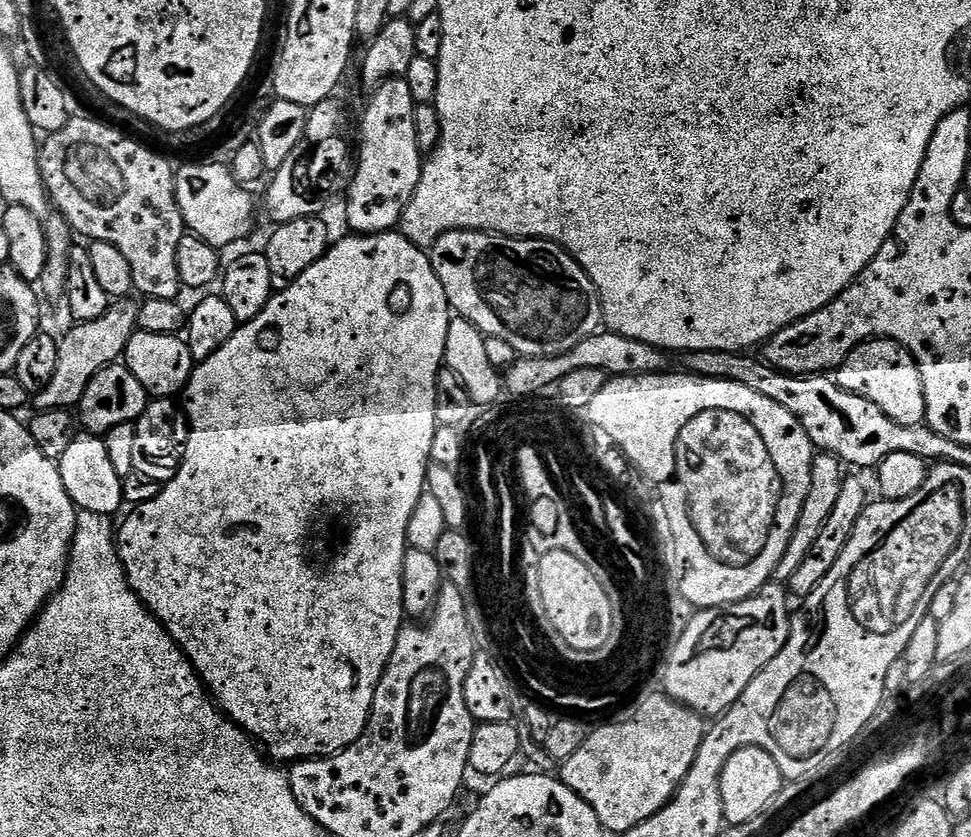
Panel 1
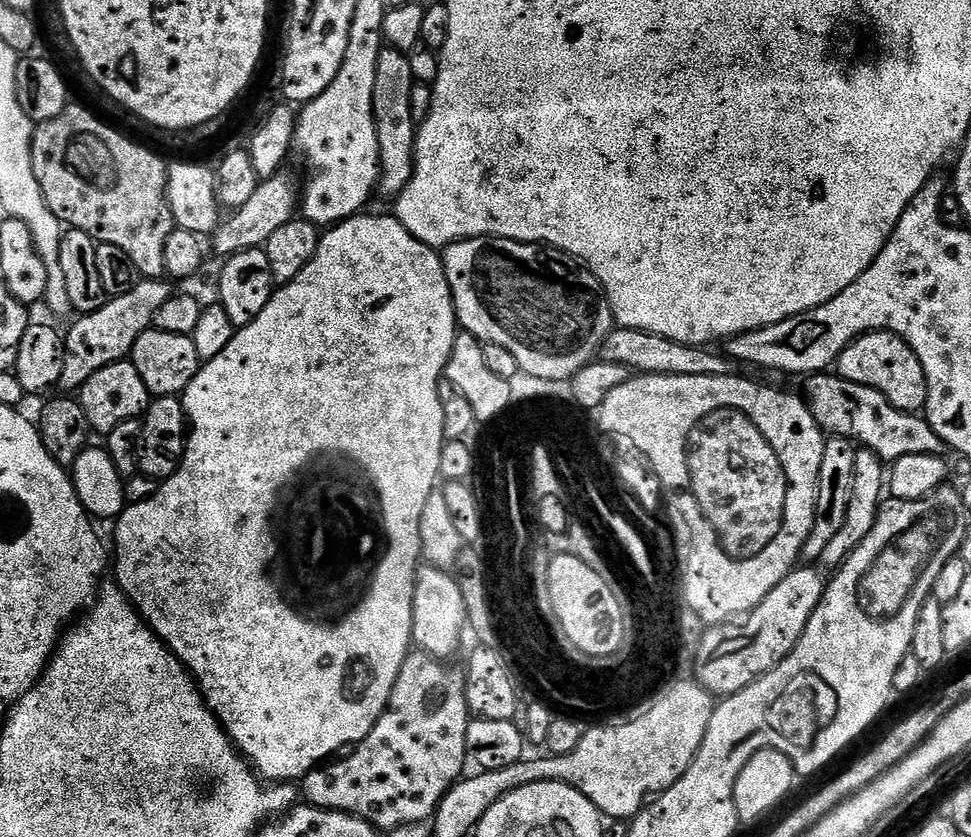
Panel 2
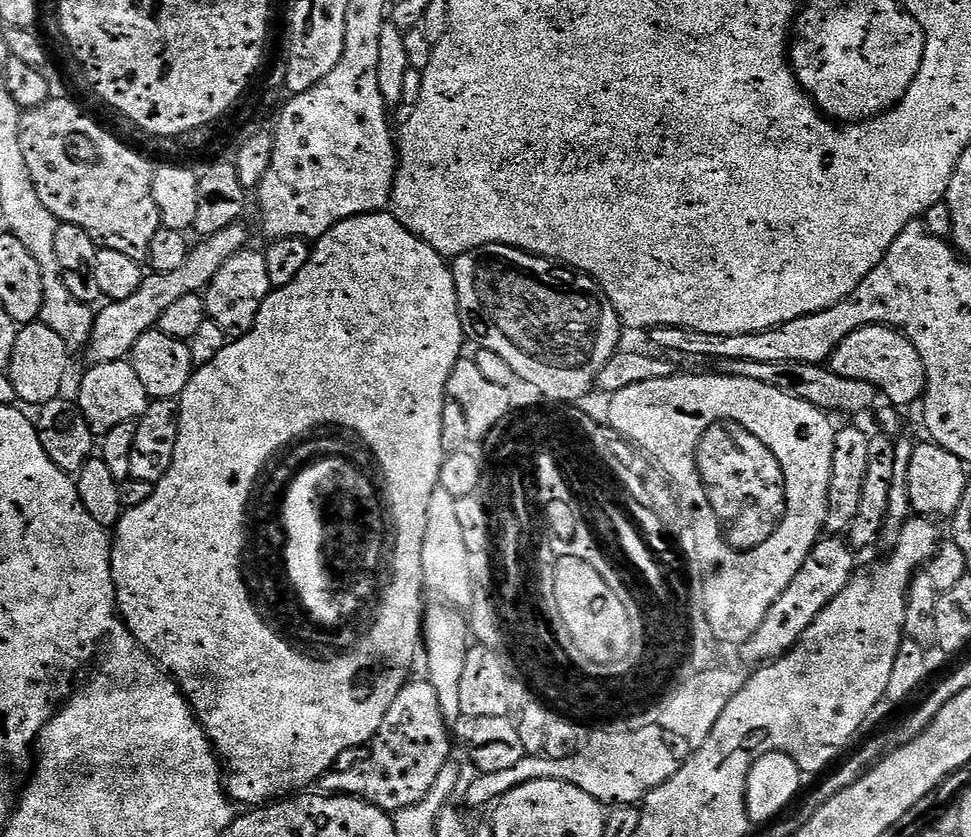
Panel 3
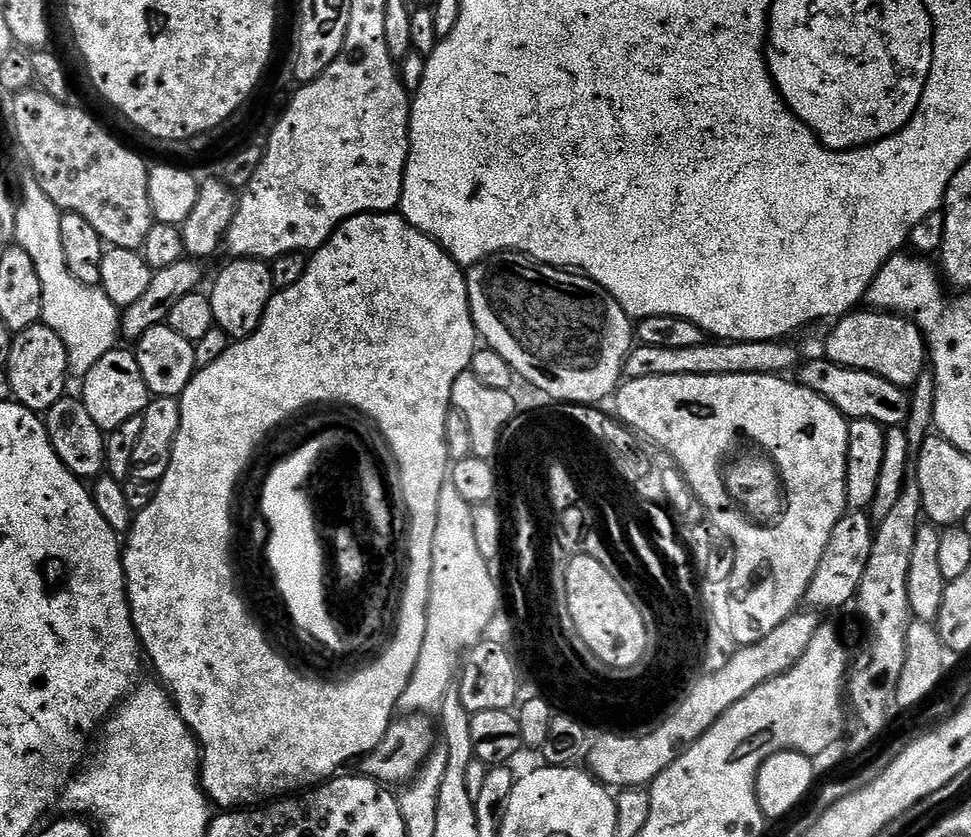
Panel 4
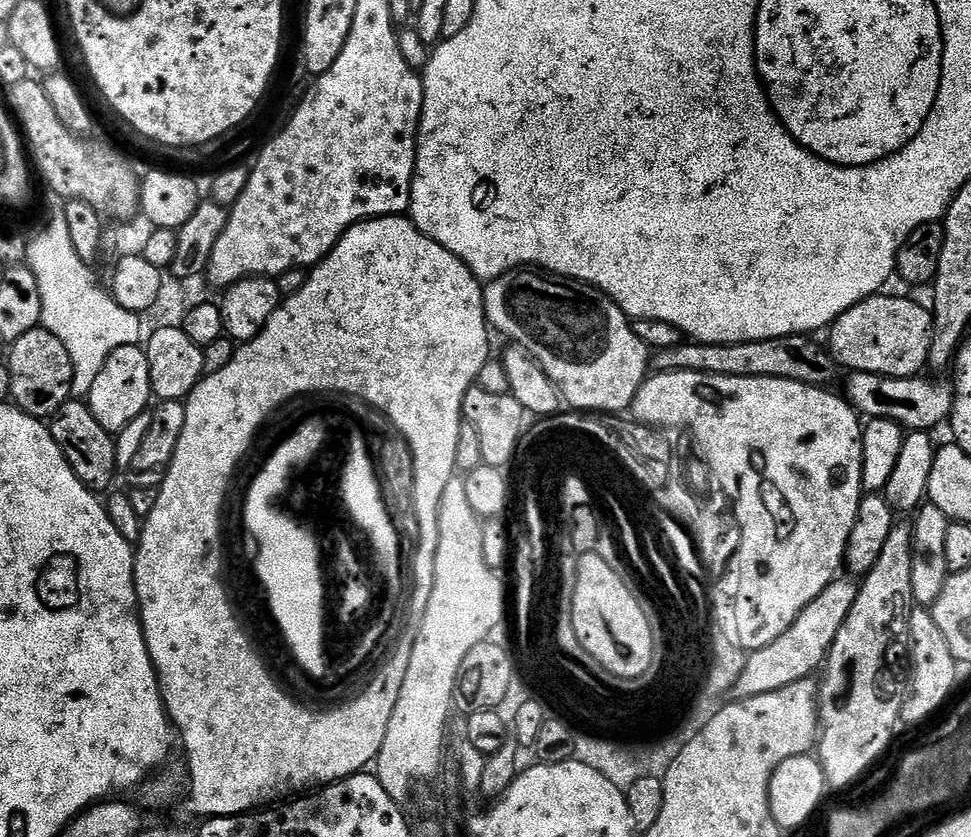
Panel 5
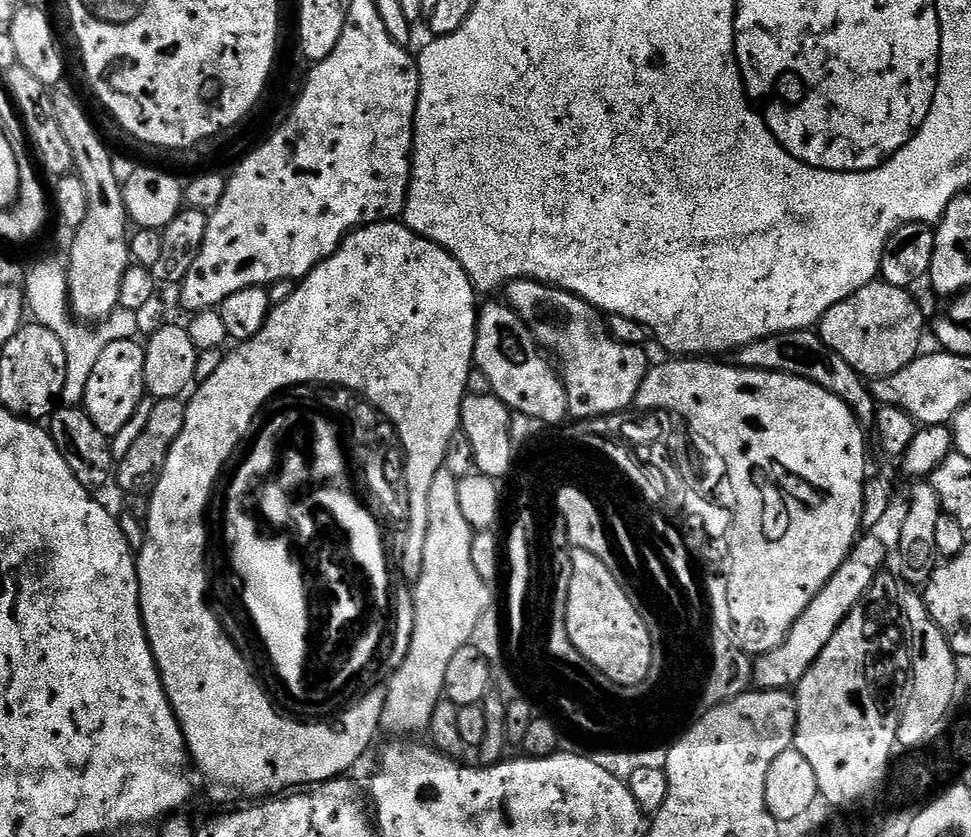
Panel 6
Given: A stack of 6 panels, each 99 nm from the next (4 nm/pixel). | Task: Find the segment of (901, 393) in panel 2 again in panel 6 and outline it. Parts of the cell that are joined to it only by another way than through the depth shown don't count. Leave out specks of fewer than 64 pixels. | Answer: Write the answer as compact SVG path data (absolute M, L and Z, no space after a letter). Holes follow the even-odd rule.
M883 282L862 286L850 298L838 302L821 319L820 336L834 354L842 354L850 366L865 378L898 374L902 366L915 360L920 348L920 335L926 332L926 316L912 301L911 291Z

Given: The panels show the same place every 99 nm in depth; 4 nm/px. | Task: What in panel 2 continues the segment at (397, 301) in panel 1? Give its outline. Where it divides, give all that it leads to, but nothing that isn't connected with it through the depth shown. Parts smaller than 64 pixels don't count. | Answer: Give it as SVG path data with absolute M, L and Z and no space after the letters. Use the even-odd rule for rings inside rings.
M357 214L349 220L331 225L321 235L318 250L314 258L310 258L310 266L306 266L306 270L302 270L294 282L277 287L270 302L266 302L266 310L262 310L254 322L239 329L230 346L226 346L218 358L207 361L201 367L192 380L192 387L182 393L184 415L188 418L190 431L186 436L180 469L163 481L150 499L127 505L115 521L115 583L148 623L148 627L156 633L156 637L182 661L188 675L196 681L198 690L204 695L208 709L216 715L236 745L236 751L248 761L257 776L278 784L303 781L305 774L313 768L321 767L329 758L361 744L388 708L394 682L414 648L412 603L415 572L422 564L422 509L426 506L426 498L430 498L437 487L436 480L441 479L440 459L446 441L438 384L444 376L444 368L448 365L450 350L458 331L456 308L452 305L452 291L444 273L444 262L441 253L431 243L414 238L412 232L406 230L406 226L402 226L395 215L368 215ZM326 450L352 452L353 458L360 460L360 464L368 464L368 472L376 476L376 484L380 484L380 492L384 492L388 536L392 536L392 548L387 548L384 564L380 564L376 584L372 584L372 596L364 600L360 612L352 612L352 616L348 616L344 624L336 624L336 628L316 628L316 624L304 624L304 620L296 620L296 615L288 612L284 604L280 604L276 592L272 592L272 584L264 580L264 564L268 564L268 556L272 556L272 536L268 536L268 508L272 508L272 496L276 496L280 484L284 484L284 480L288 480L288 476L292 476L292 472L296 472L304 460L311 458L312 452Z

